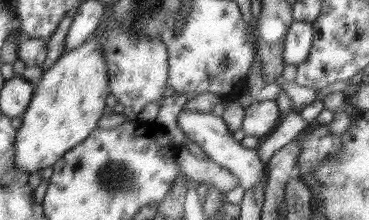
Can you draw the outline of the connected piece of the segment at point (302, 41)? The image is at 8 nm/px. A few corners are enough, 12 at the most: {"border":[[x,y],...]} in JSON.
{"border":[[292,22],[283,37],[283,60],[297,66],[308,57],[313,27]]}

